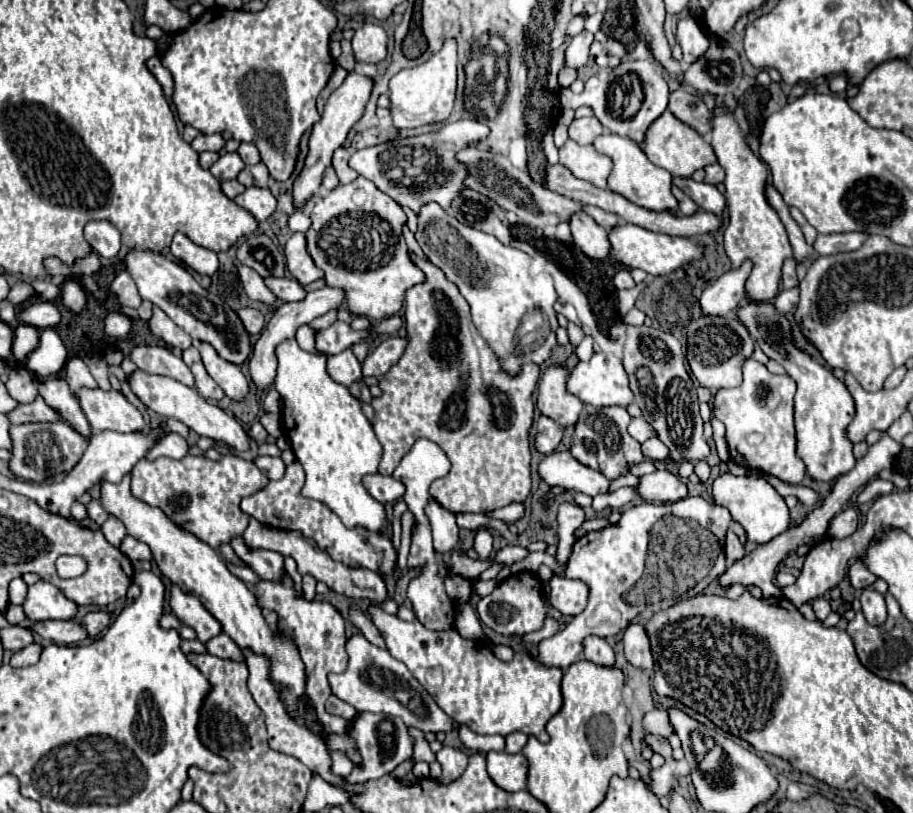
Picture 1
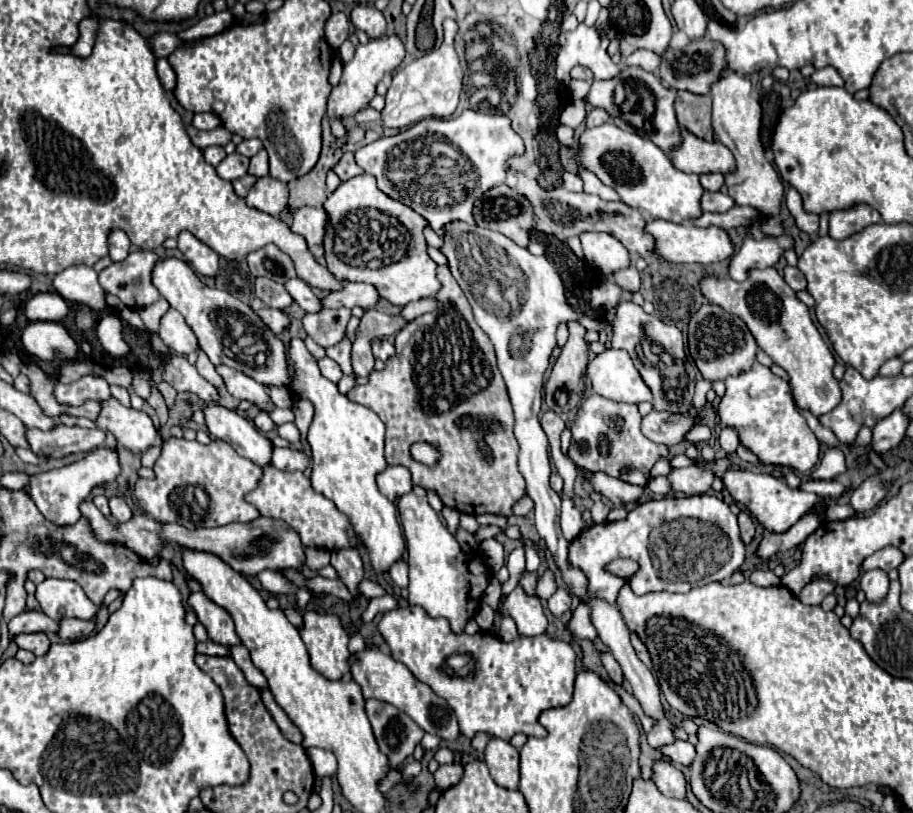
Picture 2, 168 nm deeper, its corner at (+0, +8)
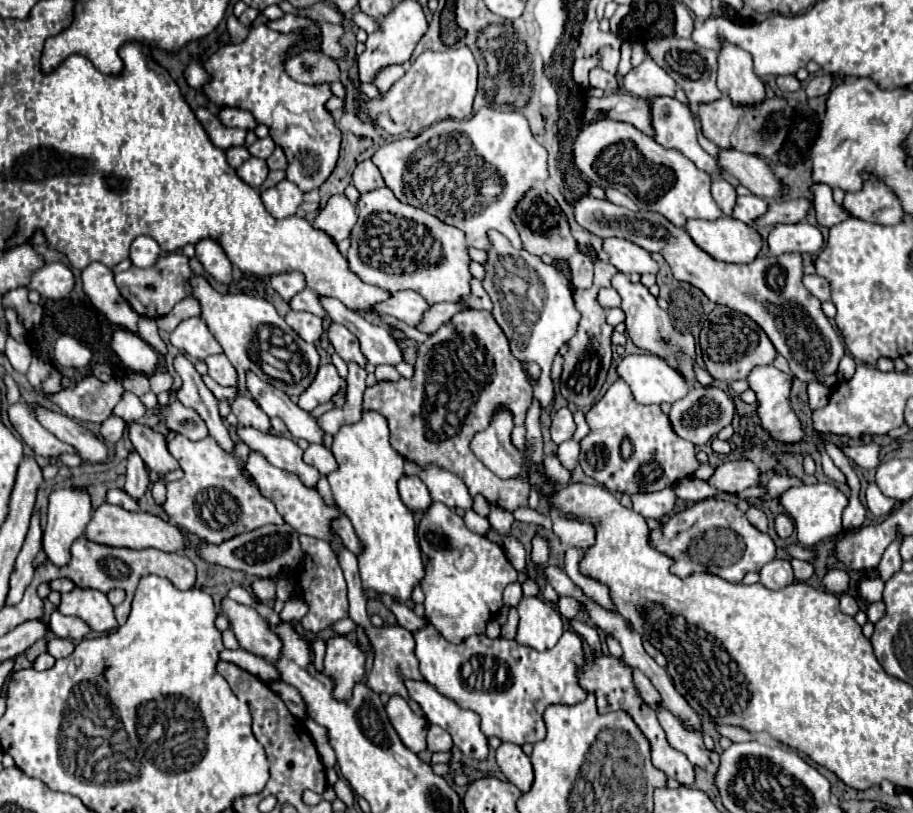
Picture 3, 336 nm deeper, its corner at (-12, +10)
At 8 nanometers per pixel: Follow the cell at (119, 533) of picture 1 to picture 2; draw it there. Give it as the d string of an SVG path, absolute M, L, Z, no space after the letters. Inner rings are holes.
M126 495L110 497L110 509L112 509L112 517L116 517L116 521L128 521L128 517L132 517L132 511L126 503Z

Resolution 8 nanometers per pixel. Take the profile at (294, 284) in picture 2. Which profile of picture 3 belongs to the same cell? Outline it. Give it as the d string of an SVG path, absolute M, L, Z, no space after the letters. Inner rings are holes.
M320 297L320 305L332 321L342 323L358 337L360 349L372 365L398 365L404 359L404 345L398 339L392 339L392 333L386 325L368 323L364 317L350 311L344 307L344 303L332 297Z

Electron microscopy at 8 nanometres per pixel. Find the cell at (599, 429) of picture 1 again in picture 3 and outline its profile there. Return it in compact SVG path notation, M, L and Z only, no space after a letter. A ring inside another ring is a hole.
M622 379L612 383L604 397L586 413L586 423L590 425L590 433L580 441L580 465L588 477L610 491L660 491L692 475L698 467L694 445L672 431L668 417L658 405L636 403ZM624 439L632 443L632 455L628 459L620 453Z

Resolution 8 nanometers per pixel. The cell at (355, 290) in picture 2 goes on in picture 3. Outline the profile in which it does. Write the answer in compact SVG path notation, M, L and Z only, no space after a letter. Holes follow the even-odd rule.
M406 289L406 291L392 293L384 303L376 303L374 311L380 315L392 315L414 327L420 321L422 311L426 311L426 307L428 303L416 291Z

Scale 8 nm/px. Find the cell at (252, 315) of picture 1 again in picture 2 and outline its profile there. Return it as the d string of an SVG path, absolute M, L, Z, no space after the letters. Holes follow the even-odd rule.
M260 309L258 315L276 335L280 335L282 331L286 331L290 327L288 315L284 311L280 311L280 309Z

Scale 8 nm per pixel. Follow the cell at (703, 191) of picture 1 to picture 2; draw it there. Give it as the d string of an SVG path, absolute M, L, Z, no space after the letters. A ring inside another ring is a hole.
M704 193L702 195L702 209L712 211L712 213L726 213L728 209L734 207L734 199L726 193Z

